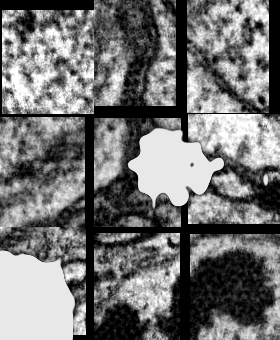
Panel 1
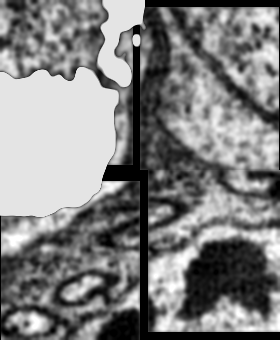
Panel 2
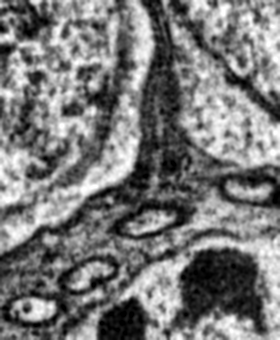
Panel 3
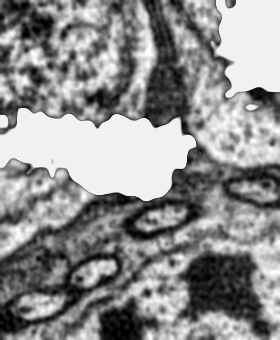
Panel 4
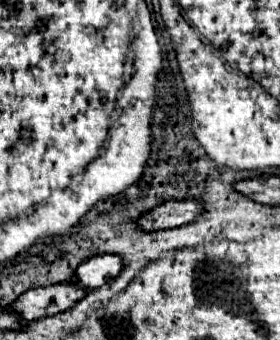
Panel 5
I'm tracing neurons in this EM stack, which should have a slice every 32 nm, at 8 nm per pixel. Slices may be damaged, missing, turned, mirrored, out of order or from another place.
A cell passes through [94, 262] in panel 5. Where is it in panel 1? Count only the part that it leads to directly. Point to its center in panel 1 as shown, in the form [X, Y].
[72, 274]

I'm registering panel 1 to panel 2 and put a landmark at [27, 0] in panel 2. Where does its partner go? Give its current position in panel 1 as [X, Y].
[37, 14]

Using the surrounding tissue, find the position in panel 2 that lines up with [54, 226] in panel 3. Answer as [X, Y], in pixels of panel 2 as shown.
[55, 236]

